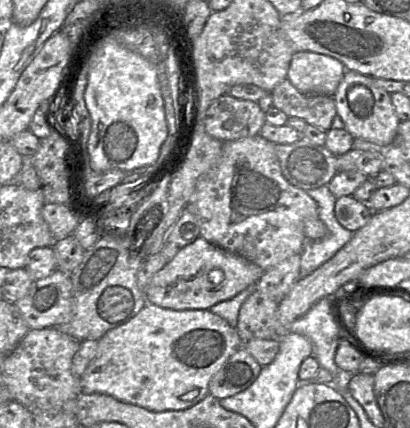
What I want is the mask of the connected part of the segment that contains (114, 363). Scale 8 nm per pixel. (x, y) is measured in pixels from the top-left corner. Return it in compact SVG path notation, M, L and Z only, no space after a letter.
M146 304L132 319L98 340L97 354L81 377L85 394L106 394L150 411L185 410L209 394L209 383L229 358L243 346L238 330L208 309L172 310Z

